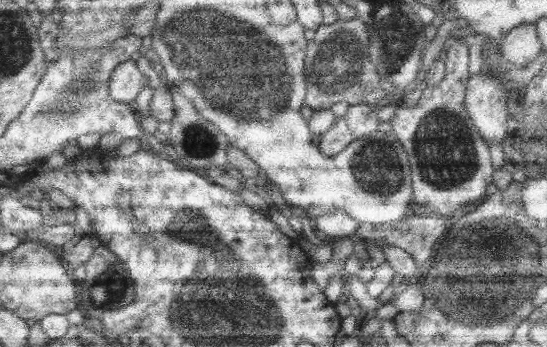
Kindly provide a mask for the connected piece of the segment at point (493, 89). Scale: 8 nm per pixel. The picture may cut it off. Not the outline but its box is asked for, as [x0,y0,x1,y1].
[464,72,512,146]

